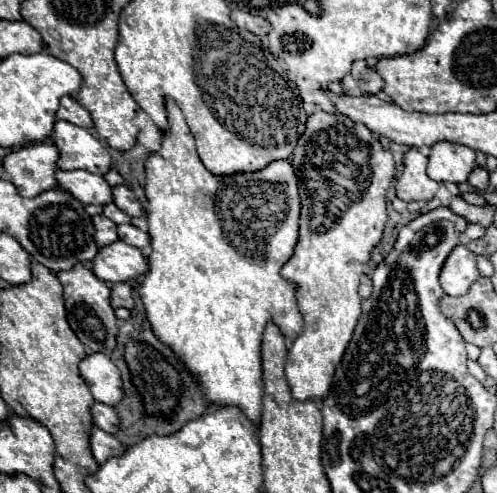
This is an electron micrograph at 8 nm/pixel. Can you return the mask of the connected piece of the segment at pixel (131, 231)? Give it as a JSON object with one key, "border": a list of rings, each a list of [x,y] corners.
{"border":[[[120,225],[118,227],[118,237],[128,243],[128,245],[134,245],[138,249],[146,249],[150,247],[150,235],[144,233],[142,229],[134,227],[134,225]]]}

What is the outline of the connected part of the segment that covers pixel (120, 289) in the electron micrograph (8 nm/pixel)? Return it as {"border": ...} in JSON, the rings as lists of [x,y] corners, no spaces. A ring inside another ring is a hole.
{"border":[[[116,283],[116,285],[112,285],[112,305],[114,307],[126,307],[126,309],[134,307],[132,287],[128,283]]]}

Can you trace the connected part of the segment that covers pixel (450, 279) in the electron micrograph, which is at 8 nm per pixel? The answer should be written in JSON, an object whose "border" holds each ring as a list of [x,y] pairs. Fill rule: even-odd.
{"border":[[[458,245],[448,261],[444,263],[444,269],[440,273],[440,283],[446,291],[446,295],[464,295],[468,293],[470,285],[478,279],[478,267],[476,267],[476,255]]]}

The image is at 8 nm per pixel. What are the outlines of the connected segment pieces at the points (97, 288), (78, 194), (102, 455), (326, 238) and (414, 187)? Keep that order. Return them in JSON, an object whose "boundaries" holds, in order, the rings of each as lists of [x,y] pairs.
{"boundaries":[[[[88,263],[76,265],[76,269],[60,271],[58,279],[64,287],[64,303],[68,311],[68,323],[76,337],[90,353],[112,353],[116,349],[116,333],[118,333],[118,319],[110,305],[110,287],[100,281]]],[[[58,171],[56,173],[58,187],[72,193],[80,203],[98,203],[108,205],[114,201],[112,187],[106,183],[102,175],[94,175],[90,171]]],[[[94,427],[92,429],[92,437],[90,437],[90,445],[92,445],[92,453],[96,457],[96,461],[100,465],[104,465],[104,461],[108,461],[110,457],[120,457],[126,451],[126,445],[120,443],[114,435],[104,433],[102,429]]],[[[314,113],[306,121],[306,131],[298,141],[292,155],[292,165],[300,185],[302,215],[300,215],[300,239],[294,255],[284,263],[280,275],[296,285],[298,307],[304,315],[304,331],[294,339],[286,359],[286,379],[292,395],[298,401],[326,399],[336,365],[352,339],[354,327],[360,319],[362,297],[358,295],[360,277],[364,275],[364,263],[370,259],[372,249],[380,243],[386,225],[386,191],[396,177],[396,165],[390,151],[384,151],[380,141],[372,139],[372,133],[364,125],[340,117],[340,113]]],[[[410,147],[402,157],[402,173],[396,179],[396,195],[398,199],[410,201],[430,201],[436,191],[438,183],[426,175],[428,157],[422,155],[416,147]]]]}

